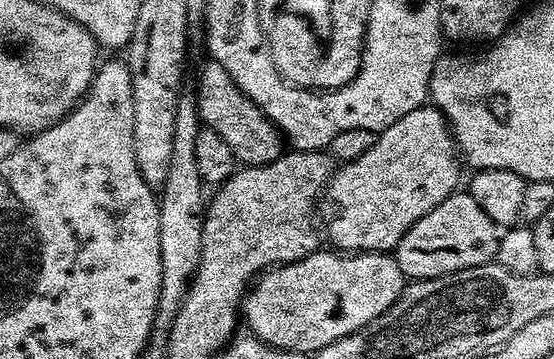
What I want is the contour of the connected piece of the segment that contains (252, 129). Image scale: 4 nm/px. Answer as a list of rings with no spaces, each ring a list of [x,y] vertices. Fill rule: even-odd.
[[[210,59],[204,61],[199,69],[199,78],[193,86],[200,122],[206,128],[217,131],[217,135],[221,135],[225,143],[229,143],[236,162],[244,166],[273,163],[285,149],[285,141],[279,130],[261,112],[259,106],[239,90],[225,67],[221,67],[221,63]]]

